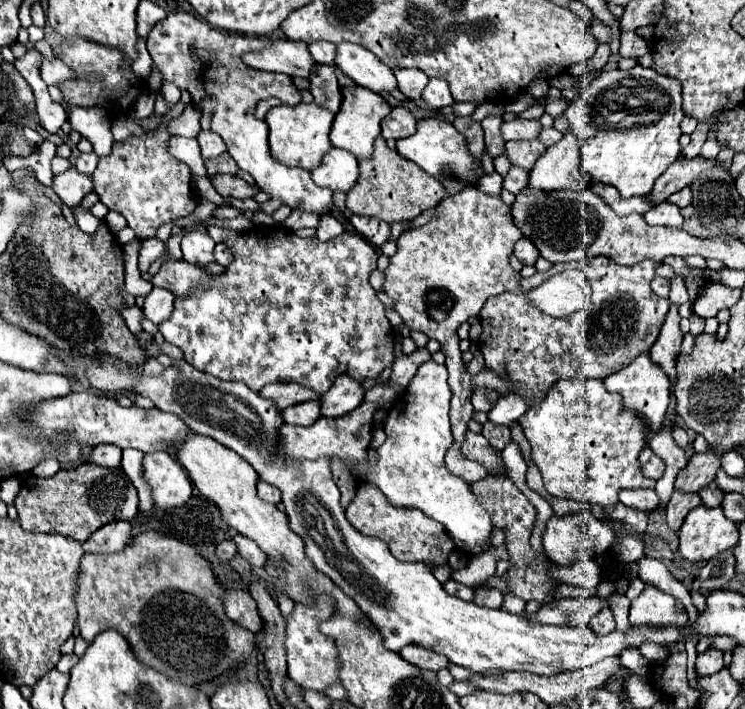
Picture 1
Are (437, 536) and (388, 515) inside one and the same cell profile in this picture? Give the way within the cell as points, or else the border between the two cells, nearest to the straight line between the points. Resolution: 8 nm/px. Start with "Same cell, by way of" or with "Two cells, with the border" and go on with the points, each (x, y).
Same cell, by way of (433, 529), (397, 519)

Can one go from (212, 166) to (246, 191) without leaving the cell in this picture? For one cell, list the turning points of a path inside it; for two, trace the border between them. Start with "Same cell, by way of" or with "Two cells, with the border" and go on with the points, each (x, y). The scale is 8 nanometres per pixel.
Two cells, with the border (211, 177), (220, 174), (229, 174), (234, 176), (237, 175)

